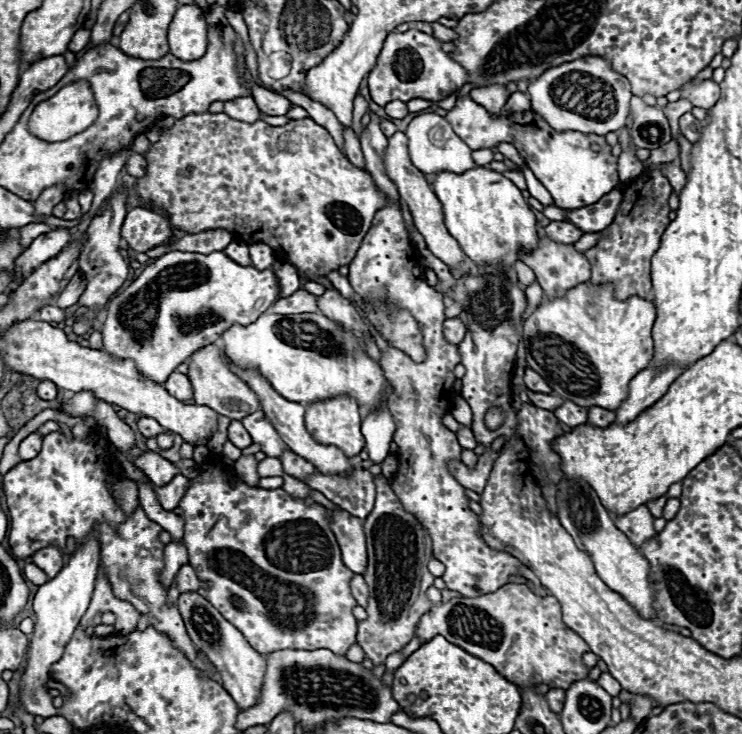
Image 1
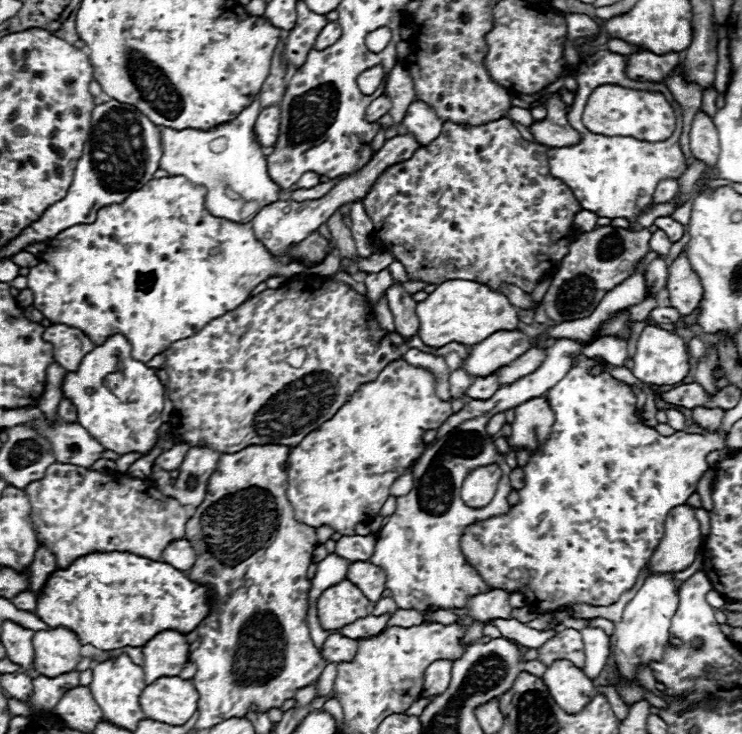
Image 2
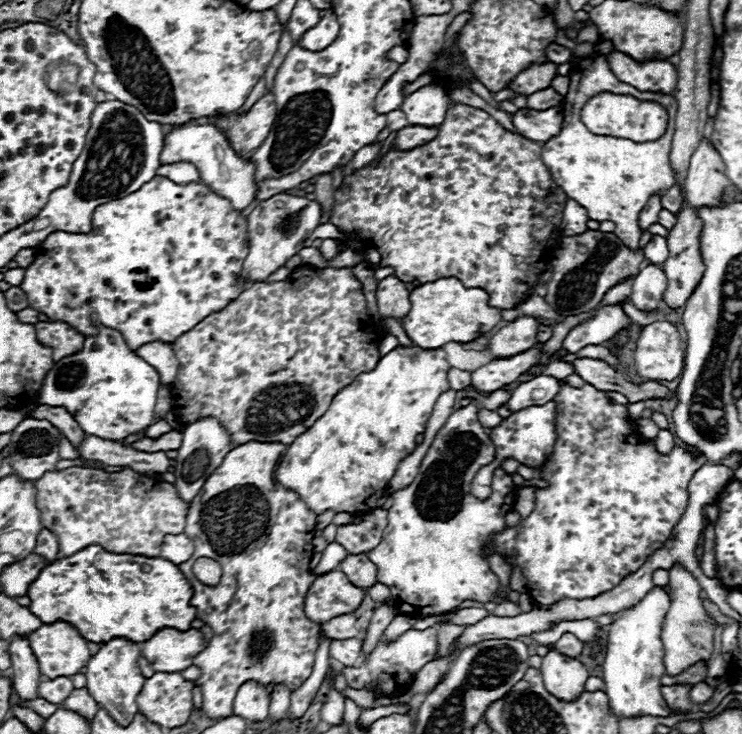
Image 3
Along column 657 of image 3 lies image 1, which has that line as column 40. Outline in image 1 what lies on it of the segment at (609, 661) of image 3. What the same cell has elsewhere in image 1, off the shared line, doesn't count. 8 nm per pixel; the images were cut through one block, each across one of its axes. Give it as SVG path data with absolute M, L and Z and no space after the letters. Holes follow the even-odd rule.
M90 536L88 542L82 544L70 556L68 566L64 566L50 582L42 584L34 596L36 626L26 650L26 668L20 680L22 708L32 716L50 718L58 714L58 708L54 708L52 703L53 697L48 694L48 684L52 680L50 668L56 660L60 660L64 652L64 644L68 644L68 640L72 638L72 632L78 628L78 622L90 604L96 572L98 572L98 540Z

